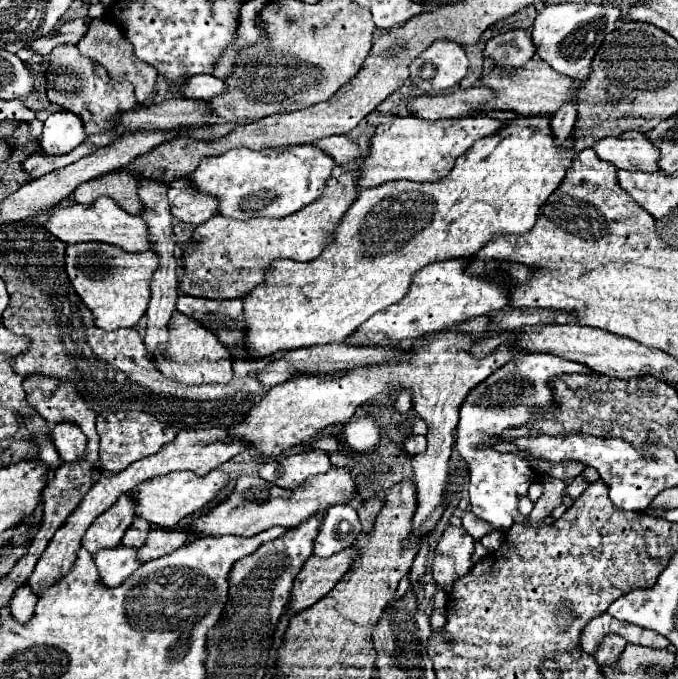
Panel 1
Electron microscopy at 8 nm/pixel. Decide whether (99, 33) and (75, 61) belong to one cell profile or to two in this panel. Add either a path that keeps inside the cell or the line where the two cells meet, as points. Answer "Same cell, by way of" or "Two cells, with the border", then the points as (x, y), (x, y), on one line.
Two cells, with the border (77, 45), (82, 55), (105, 67), (110, 77), (118, 81), (129, 81), (135, 89), (135, 96), (139, 104)

